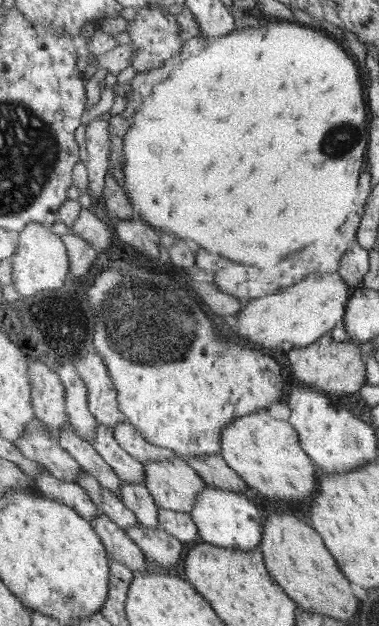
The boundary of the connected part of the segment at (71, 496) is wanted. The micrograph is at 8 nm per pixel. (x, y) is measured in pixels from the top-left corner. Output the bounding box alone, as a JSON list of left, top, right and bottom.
[35,469,101,521]

